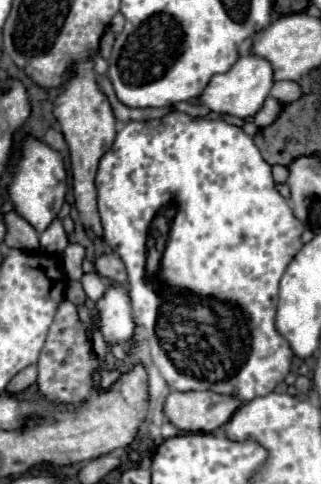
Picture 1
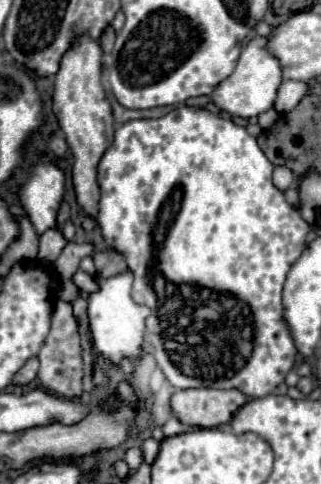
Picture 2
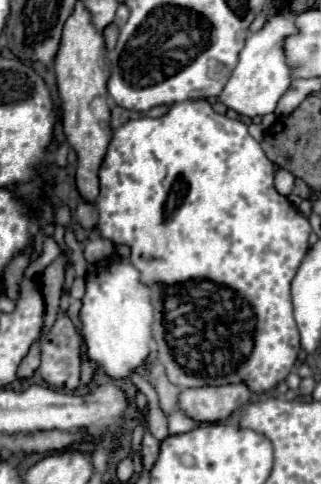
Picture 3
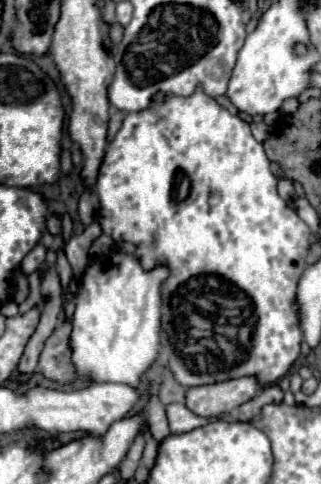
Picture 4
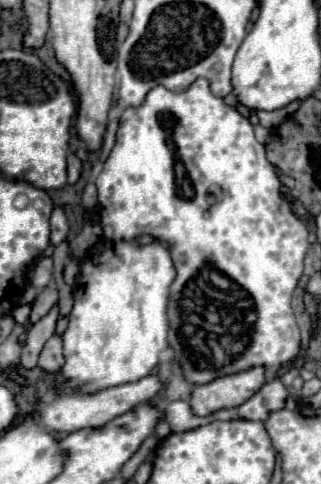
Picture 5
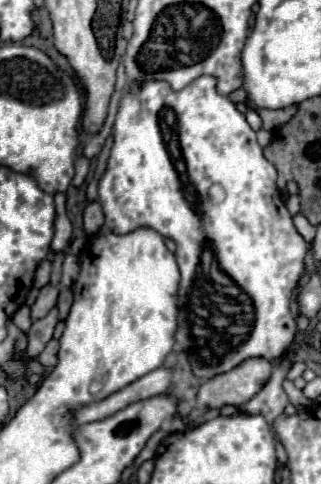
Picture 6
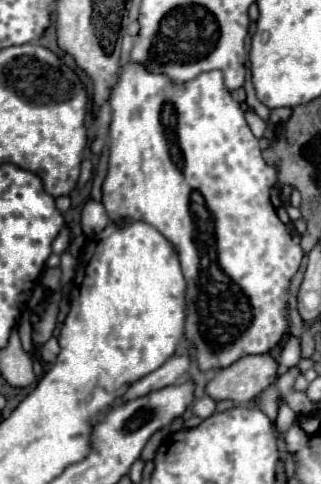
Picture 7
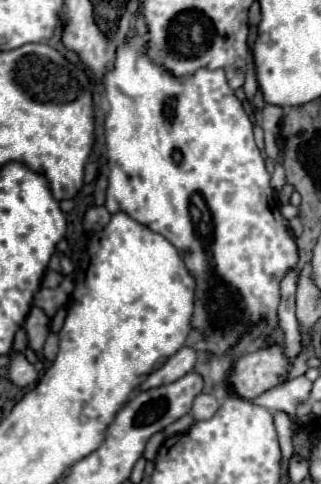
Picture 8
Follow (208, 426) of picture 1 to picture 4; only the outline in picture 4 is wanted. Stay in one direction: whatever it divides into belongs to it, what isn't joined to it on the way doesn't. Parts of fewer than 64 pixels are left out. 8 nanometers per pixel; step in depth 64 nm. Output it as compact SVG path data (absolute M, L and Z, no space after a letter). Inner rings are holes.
M242 376L208 386L196 386L188 388L186 406L198 416L222 416L248 402L260 388L262 384L258 382L258 376Z

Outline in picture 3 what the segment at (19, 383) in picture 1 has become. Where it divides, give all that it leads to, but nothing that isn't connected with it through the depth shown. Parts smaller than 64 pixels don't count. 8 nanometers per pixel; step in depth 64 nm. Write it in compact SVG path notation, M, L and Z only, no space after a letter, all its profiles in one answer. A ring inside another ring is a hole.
M40 340L30 346L30 352L24 356L24 360L18 366L18 378L30 378L34 370L40 364Z

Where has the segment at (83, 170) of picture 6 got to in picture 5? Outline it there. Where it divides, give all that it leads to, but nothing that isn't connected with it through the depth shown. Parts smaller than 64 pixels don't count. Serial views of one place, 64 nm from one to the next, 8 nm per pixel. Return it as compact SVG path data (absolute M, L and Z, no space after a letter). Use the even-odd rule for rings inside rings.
M70 153L67 157L67 170L69 184L75 184L81 175L82 162L75 154Z

